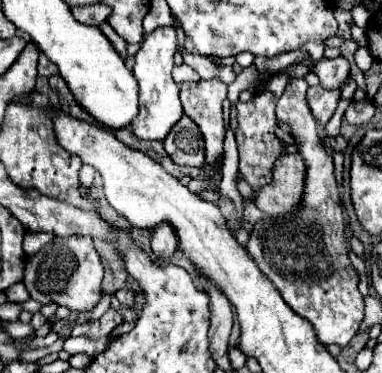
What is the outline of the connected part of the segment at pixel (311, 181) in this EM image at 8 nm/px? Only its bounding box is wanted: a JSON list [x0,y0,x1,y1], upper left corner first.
[246,78,364,346]

